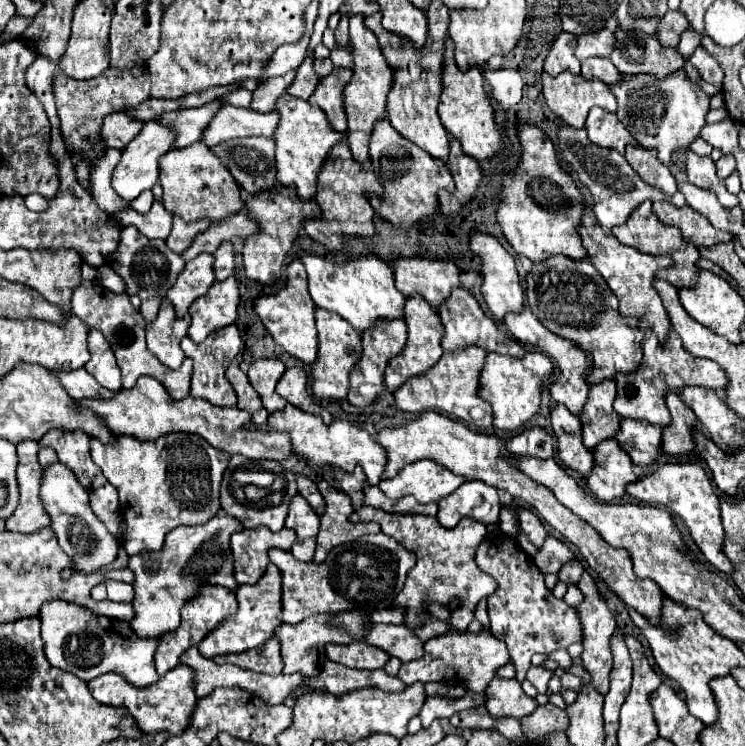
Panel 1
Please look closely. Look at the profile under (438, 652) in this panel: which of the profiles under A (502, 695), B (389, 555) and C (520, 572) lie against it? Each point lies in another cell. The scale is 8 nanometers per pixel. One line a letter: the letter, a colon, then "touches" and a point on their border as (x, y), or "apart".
A: touches (488, 683)
B: apart
C: touches (500, 640)

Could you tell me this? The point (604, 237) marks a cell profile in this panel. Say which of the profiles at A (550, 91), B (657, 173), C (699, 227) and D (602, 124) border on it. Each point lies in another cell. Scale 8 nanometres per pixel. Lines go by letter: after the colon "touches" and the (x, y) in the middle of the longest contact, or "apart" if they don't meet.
A: apart
B: apart
C: apart
D: apart

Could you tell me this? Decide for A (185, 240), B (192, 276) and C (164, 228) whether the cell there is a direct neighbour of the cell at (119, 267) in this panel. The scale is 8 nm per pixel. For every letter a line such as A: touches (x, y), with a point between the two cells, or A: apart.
A: touches (170, 248)
B: touches (174, 281)
C: touches (142, 233)

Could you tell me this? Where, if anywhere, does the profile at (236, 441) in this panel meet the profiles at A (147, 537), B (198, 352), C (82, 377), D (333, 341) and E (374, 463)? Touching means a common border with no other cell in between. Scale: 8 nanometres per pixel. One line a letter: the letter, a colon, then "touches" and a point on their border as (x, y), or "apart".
A: touches (173, 432)
B: touches (212, 402)
C: touches (96, 398)
D: apart
E: touches (287, 435)

